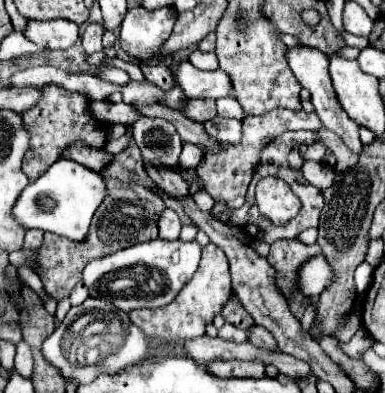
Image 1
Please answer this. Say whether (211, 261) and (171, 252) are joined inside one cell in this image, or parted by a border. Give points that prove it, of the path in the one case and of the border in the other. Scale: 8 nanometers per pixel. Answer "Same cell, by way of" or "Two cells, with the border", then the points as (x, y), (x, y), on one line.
Two cells, with the border (128, 314), (134, 309), (165, 307), (177, 298), (180, 291), (193, 279), (193, 276), (199, 269), (202, 247)

